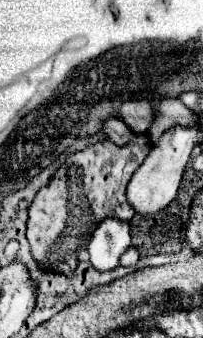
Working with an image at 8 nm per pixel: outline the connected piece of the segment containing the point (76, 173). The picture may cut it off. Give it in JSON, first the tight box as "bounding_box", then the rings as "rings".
{"bounding_box":[27,137,151,275],"rings":[[[149,137],[133,139],[123,147],[111,141],[101,141],[71,155],[69,161],[61,165],[49,185],[35,195],[29,207],[27,241],[31,245],[31,255],[37,261],[39,269],[73,275],[79,263],[79,249],[87,247],[93,229],[103,219],[115,217],[119,221],[129,221],[135,215],[135,211],[127,203],[125,187],[135,169],[151,151],[149,145]]]}

